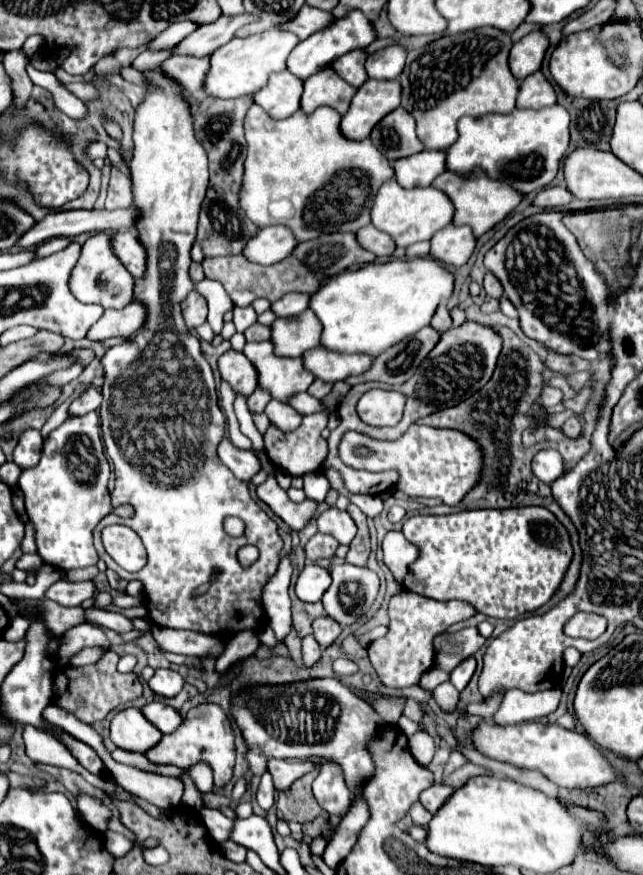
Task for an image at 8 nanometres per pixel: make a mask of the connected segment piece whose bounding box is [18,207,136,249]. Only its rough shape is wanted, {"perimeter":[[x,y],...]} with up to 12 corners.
{"perimeter":[[136,209],[56,211],[38,221],[20,247],[84,231],[132,227]]}

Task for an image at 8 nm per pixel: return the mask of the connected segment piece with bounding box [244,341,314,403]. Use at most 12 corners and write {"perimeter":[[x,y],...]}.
{"perimeter":[[246,343],[258,387],[290,401],[314,377],[302,359],[280,359],[272,343]]}

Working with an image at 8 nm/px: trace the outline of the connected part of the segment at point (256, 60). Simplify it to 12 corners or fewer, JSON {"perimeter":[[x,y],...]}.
{"perimeter":[[234,37],[210,55],[204,93],[256,93],[300,39]]}

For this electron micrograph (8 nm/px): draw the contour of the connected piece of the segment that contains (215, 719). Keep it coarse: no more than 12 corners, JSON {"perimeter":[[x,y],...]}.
{"perimeter":[[216,703],[184,723],[146,755],[190,767],[208,761],[214,785],[230,781],[234,729]]}

